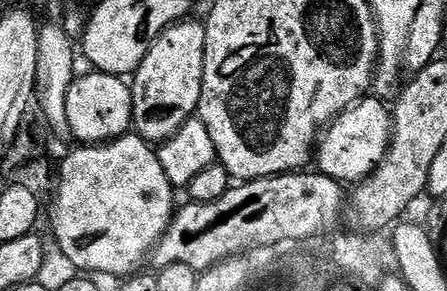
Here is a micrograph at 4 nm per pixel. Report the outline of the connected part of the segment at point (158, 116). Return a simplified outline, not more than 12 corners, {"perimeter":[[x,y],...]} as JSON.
{"perimeter":[[203,21],[163,30],[131,75],[132,130],[166,141],[200,109]]}

